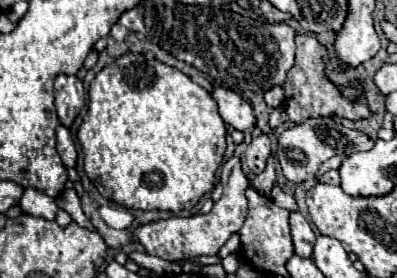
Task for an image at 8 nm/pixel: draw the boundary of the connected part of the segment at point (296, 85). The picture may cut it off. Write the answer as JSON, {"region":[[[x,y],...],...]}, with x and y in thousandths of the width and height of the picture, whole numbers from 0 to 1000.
{"region":[[[783,122],[743,129],[743,158],[748,158],[743,237],[723,259],[723,288],[713,295],[718,403],[723,403],[723,424],[733,439],[758,446],[773,424],[798,424],[798,417],[854,417],[854,424],[899,439],[899,432],[914,432],[914,424],[935,417],[929,381],[919,367],[909,367],[909,353],[889,360],[889,353],[859,338],[859,324],[819,273],[824,180],[819,180],[819,165],[809,165],[798,151],[793,129],[783,129]]]}

